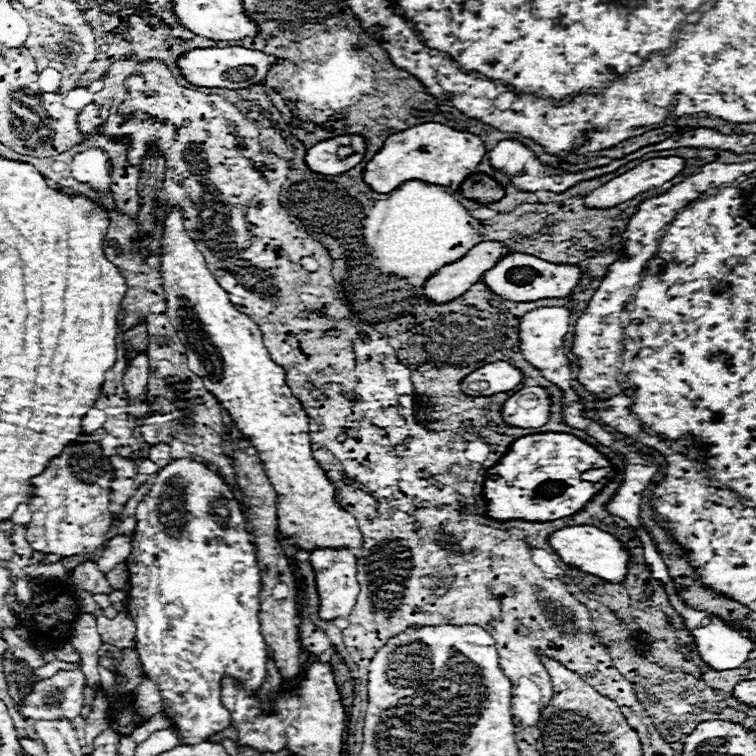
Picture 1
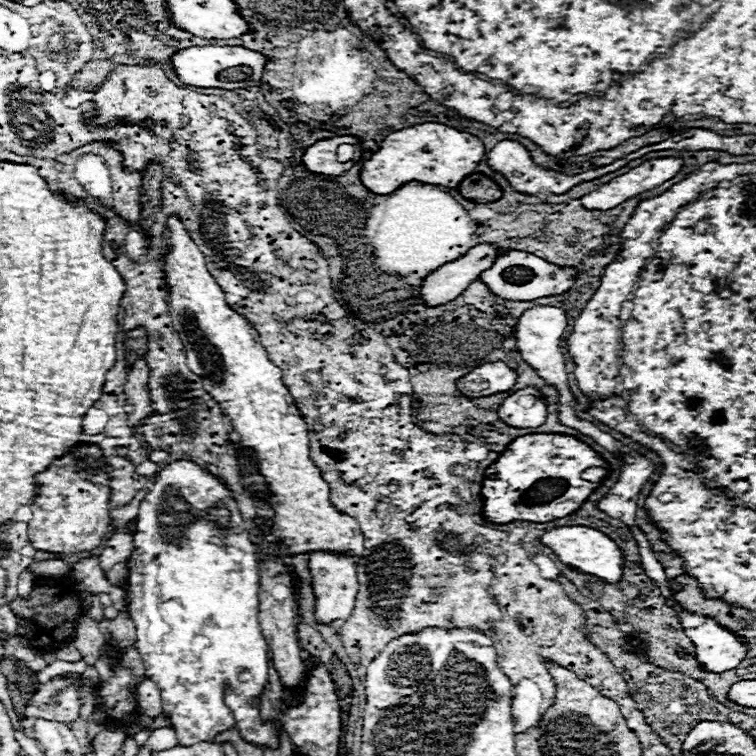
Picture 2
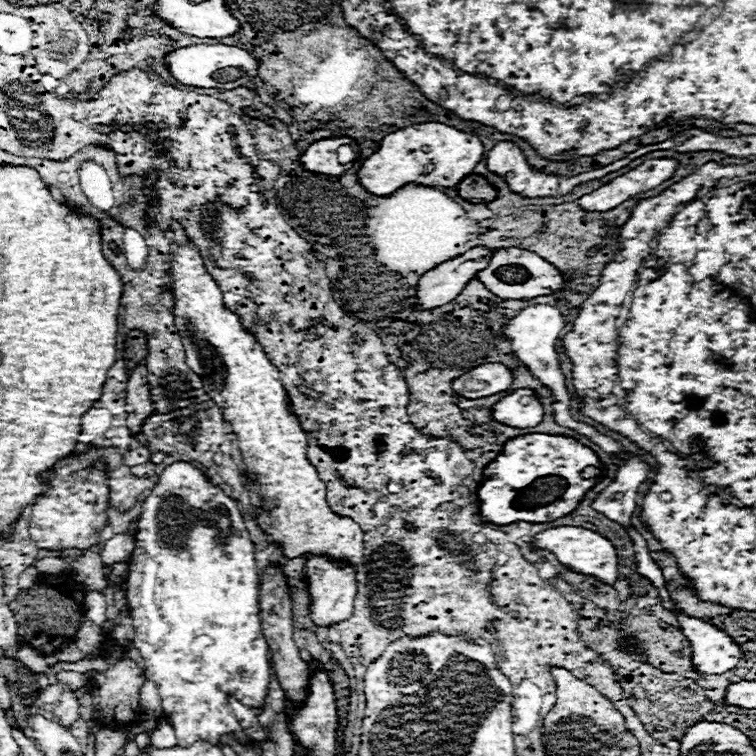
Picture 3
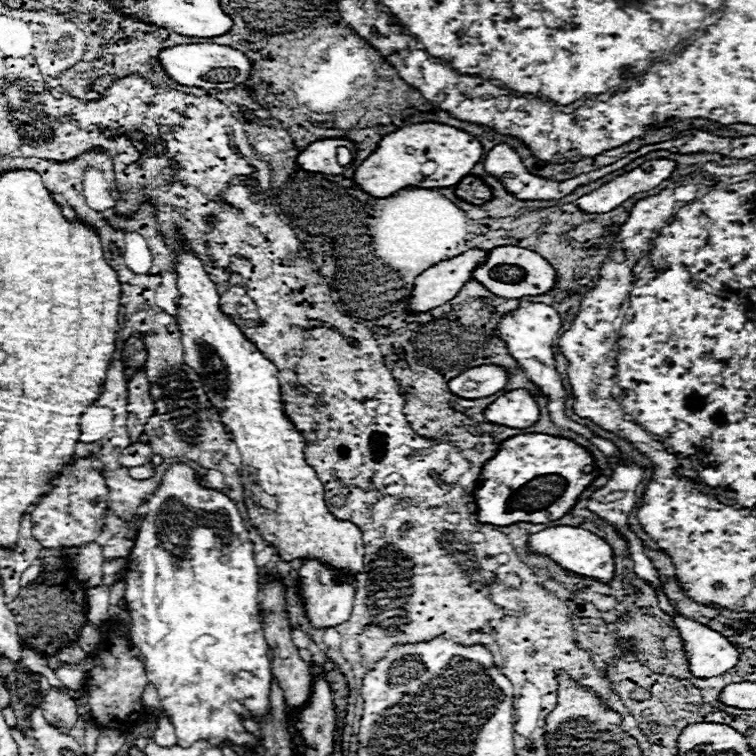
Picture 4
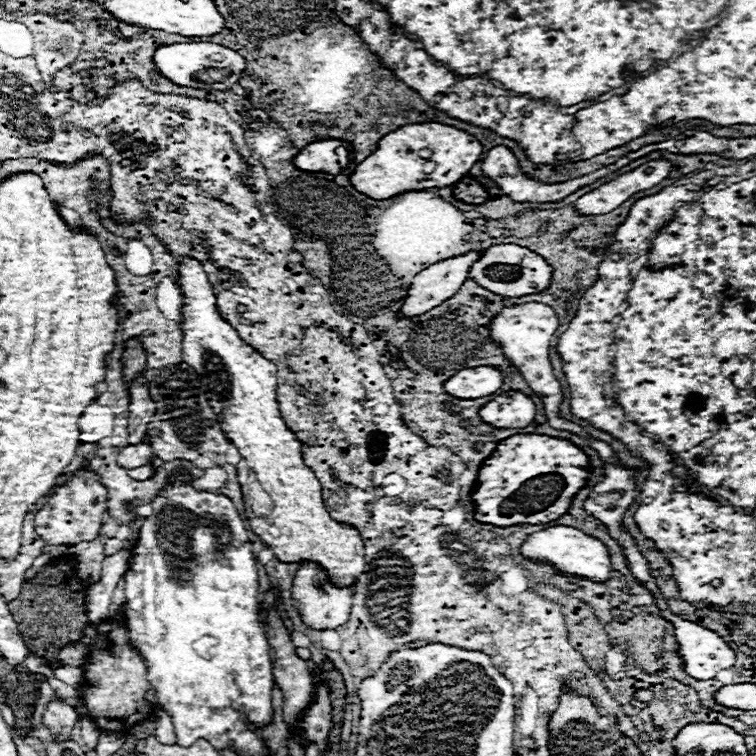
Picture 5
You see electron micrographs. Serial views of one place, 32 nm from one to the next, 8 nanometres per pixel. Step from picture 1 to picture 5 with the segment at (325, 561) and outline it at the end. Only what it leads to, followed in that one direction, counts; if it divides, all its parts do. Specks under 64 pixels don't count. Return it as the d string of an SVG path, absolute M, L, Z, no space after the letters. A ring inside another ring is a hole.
M304 564L298 568L292 584L292 606L300 610L302 622L312 628L312 630L328 630L328 628L338 628L342 626L352 608L352 588L336 588L328 582L324 572L316 568L314 564Z

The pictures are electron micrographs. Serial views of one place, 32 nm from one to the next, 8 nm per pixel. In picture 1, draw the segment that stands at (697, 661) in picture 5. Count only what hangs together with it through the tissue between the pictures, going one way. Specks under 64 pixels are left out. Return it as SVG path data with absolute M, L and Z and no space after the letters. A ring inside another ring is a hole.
M702 618L696 620L696 648L700 658L714 670L734 670L738 668L742 662L748 660L748 652L754 648L754 644L750 642L748 634L744 634L738 628L732 628L716 618L710 618L710 622L706 626L702 626Z

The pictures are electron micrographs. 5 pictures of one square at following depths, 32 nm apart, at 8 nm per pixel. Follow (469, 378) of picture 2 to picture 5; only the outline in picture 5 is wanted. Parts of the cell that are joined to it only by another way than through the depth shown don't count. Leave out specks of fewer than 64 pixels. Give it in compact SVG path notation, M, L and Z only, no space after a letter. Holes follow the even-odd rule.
M490 366L464 368L444 382L444 390L454 398L482 398L502 386L502 376Z

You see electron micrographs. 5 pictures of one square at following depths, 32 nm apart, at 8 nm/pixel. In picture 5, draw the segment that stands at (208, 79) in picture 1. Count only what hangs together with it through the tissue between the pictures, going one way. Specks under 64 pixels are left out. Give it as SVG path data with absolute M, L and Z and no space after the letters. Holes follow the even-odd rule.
M176 42L176 44L166 44L166 46L156 48L152 60L154 60L156 70L158 70L164 78L168 78L170 82L174 82L174 84L178 84L178 86L202 88L202 90L228 90L228 88L232 88L232 86L240 80L242 70L244 70L244 64L246 64L244 58L242 58L238 52L228 50L228 48L220 46L220 44L212 44L212 42L186 42L186 44ZM208 68L226 70L228 76L226 76L222 82L210 82L210 84L208 84L208 82L200 82L200 80L194 78L196 72L208 70Z

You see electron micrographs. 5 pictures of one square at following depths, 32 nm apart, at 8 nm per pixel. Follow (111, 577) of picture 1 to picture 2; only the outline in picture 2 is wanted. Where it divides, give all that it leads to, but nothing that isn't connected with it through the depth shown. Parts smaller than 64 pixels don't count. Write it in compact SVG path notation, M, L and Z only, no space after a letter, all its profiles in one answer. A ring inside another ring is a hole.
M126 562L116 564L110 572L106 572L106 578L108 578L108 582L112 586L124 586L126 580L128 580L128 566L126 566Z

